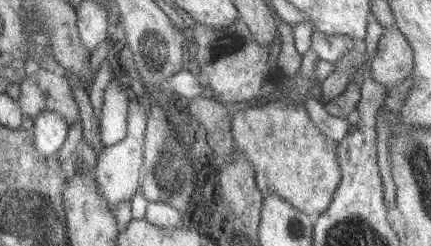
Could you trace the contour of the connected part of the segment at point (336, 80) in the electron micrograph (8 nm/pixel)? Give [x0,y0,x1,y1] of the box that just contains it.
[318,41,365,104]

